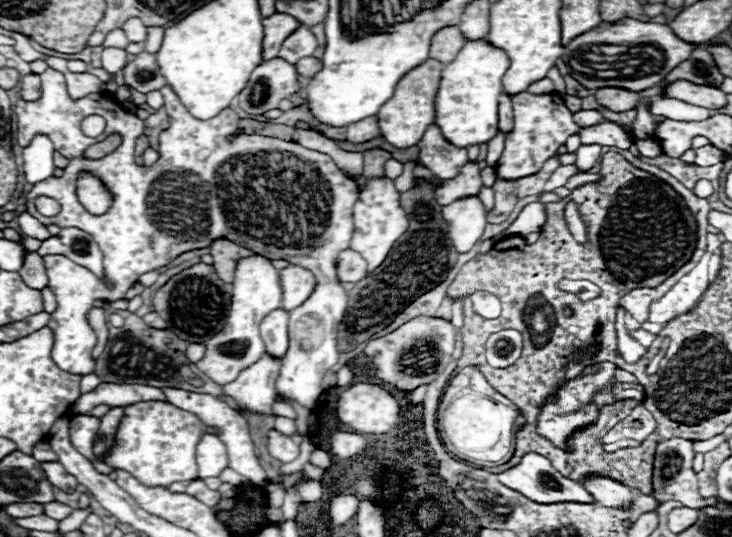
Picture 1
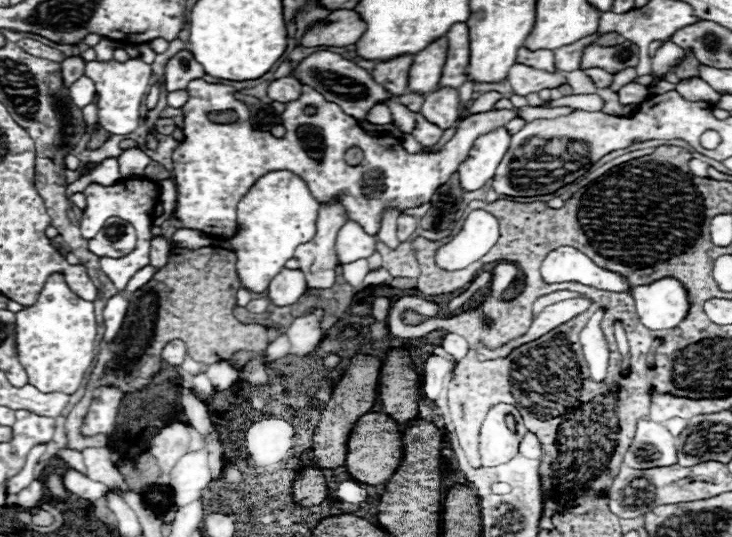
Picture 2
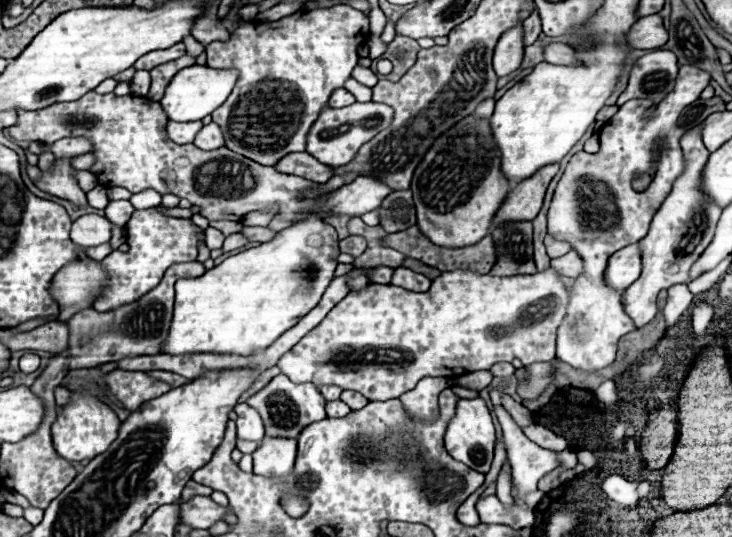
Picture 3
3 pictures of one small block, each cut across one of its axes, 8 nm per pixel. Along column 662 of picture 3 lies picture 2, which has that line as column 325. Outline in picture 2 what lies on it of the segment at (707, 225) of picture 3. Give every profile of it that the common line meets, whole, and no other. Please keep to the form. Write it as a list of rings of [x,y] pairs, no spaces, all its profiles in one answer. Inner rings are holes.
[[[324,202],[318,212],[316,236],[308,244],[296,248],[294,258],[300,262],[300,270],[306,276],[308,288],[330,288],[336,280],[336,236],[342,224],[348,220],[342,204]]]

